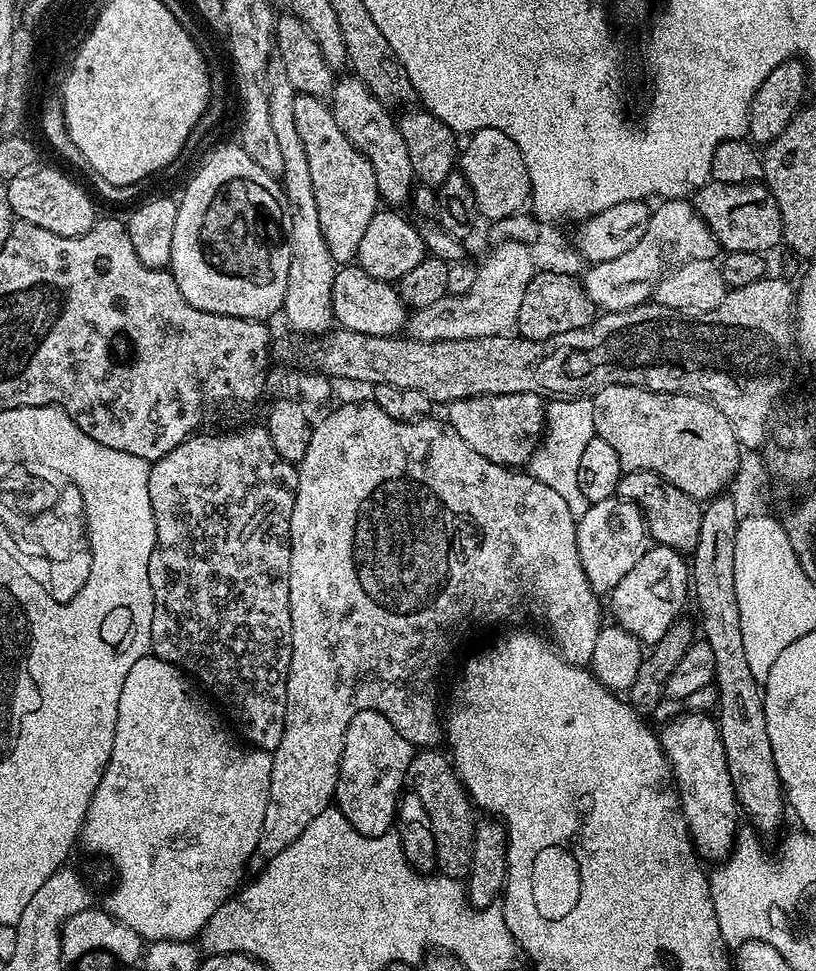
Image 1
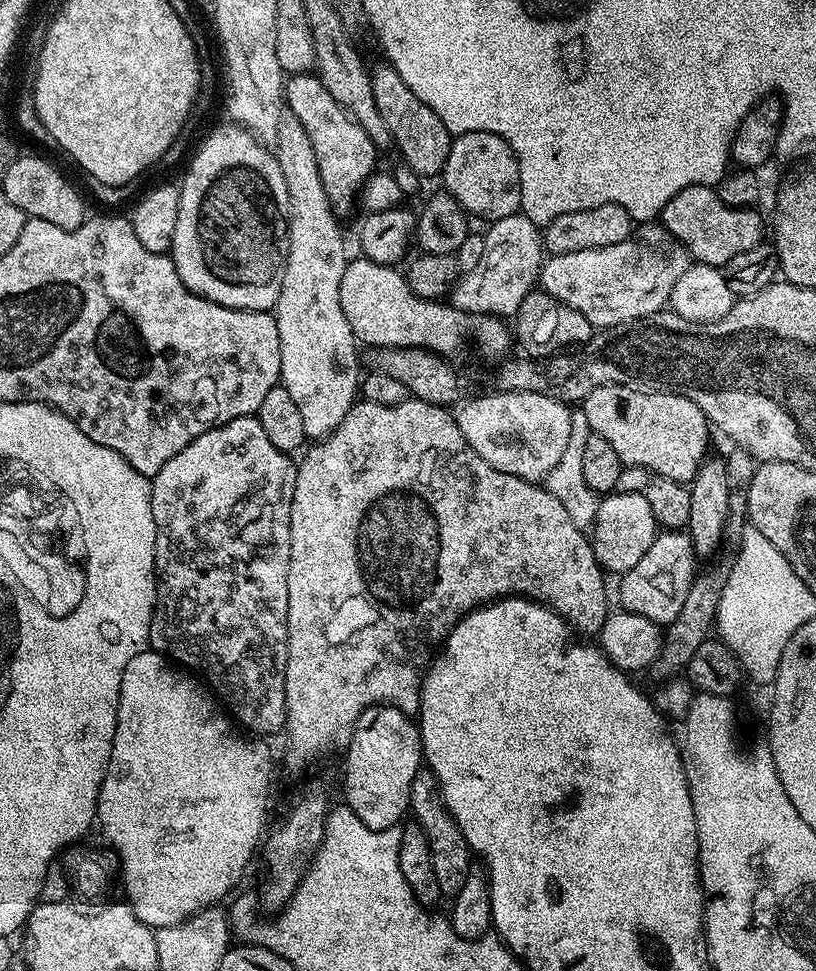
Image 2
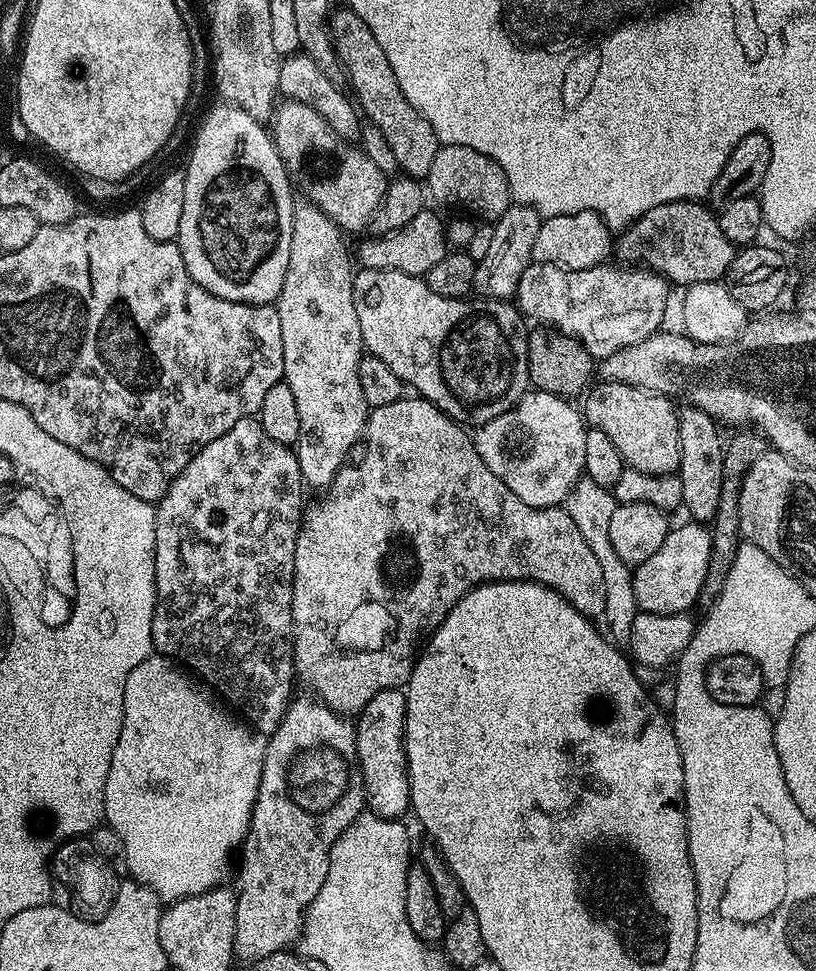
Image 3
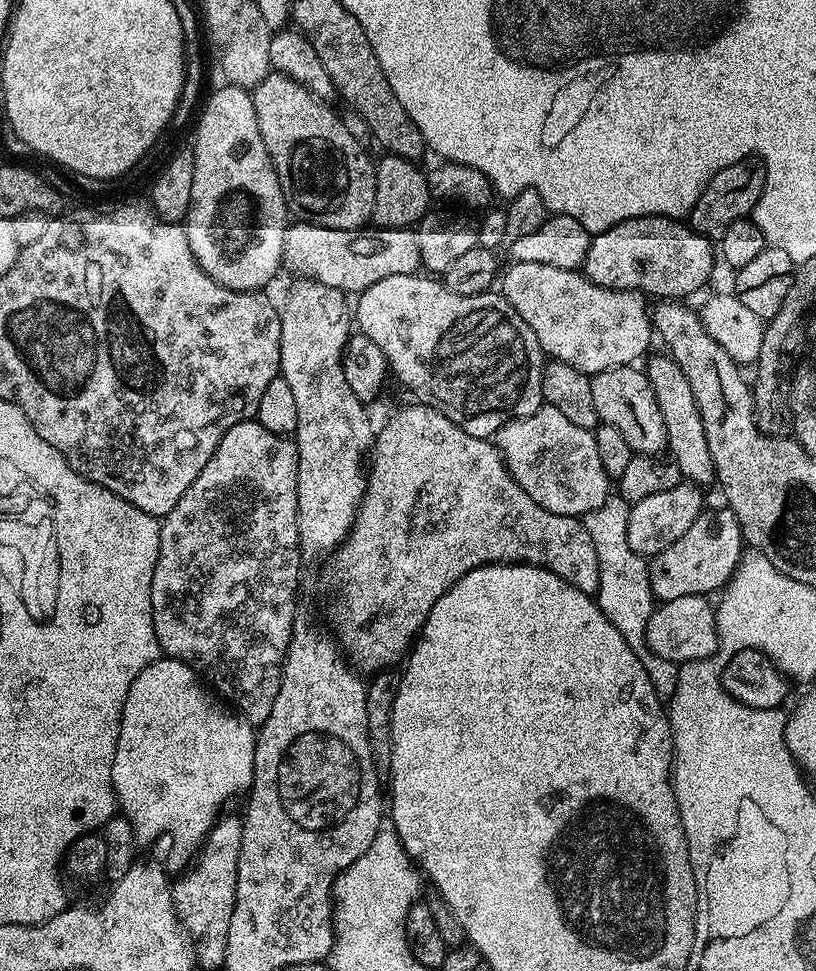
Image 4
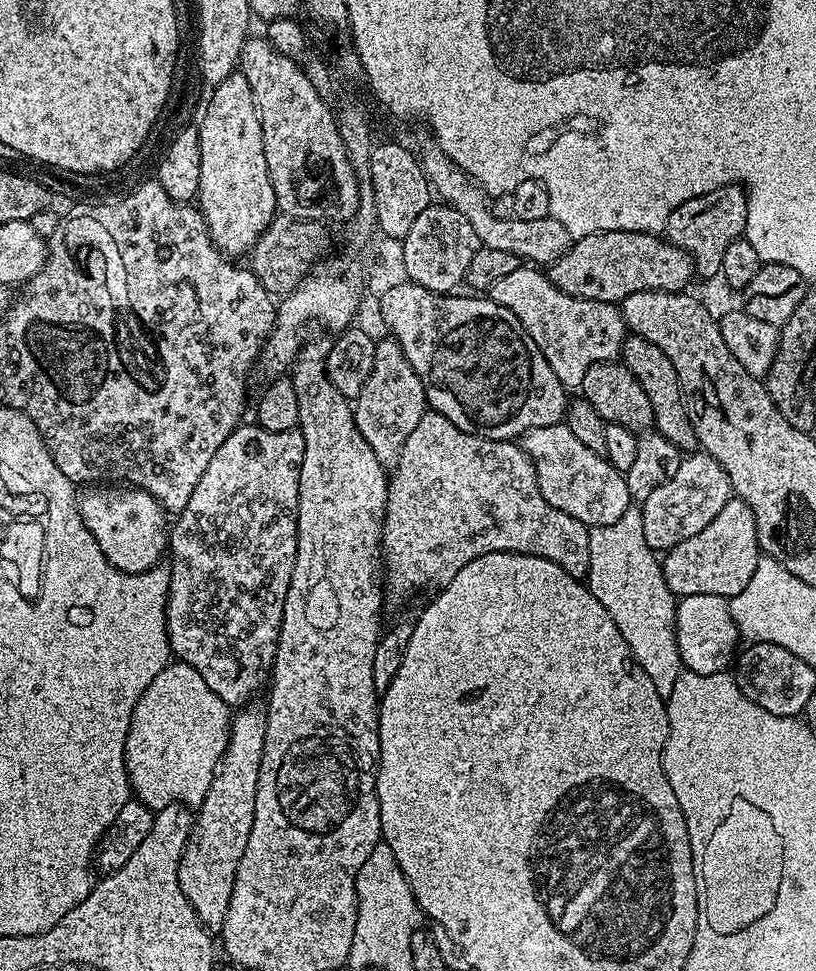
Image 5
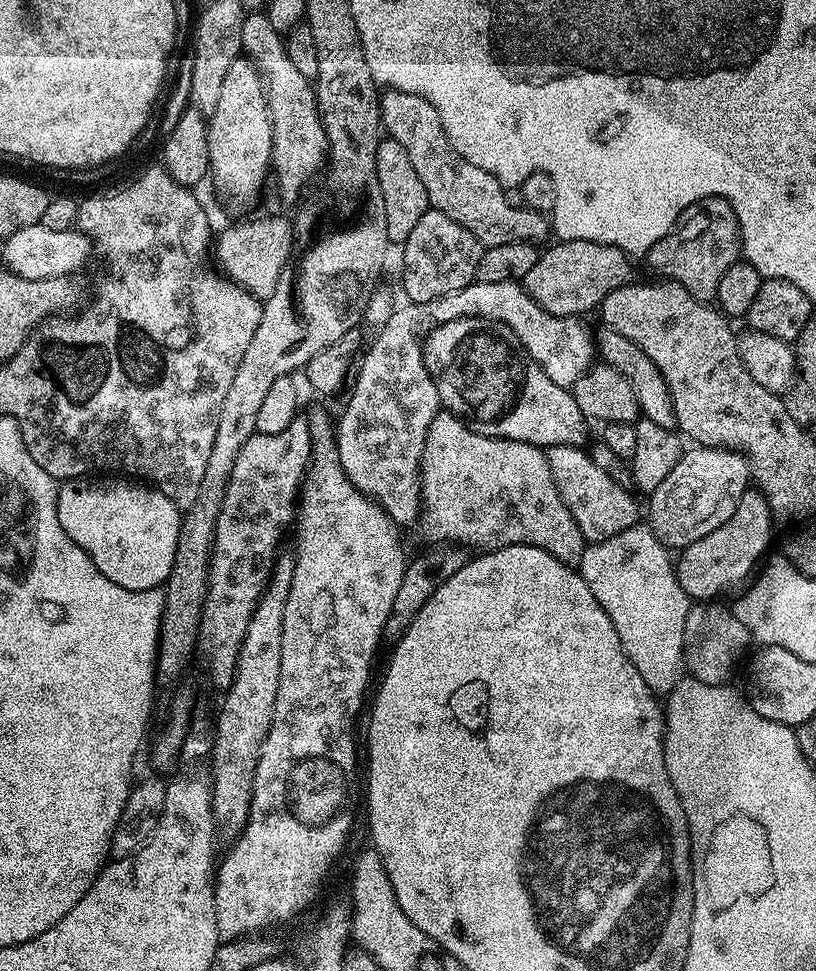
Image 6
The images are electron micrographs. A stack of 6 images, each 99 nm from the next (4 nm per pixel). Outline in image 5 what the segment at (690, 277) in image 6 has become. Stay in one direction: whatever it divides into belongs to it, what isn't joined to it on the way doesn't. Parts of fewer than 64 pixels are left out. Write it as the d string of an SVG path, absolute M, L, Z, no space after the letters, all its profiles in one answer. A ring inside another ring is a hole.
M724 184L698 198L690 198L690 202L678 206L678 210L674 210L674 214L670 214L668 219L666 239L669 244L678 246L686 250L686 254L690 254L697 277L717 275L730 242L743 237L747 209L747 191L738 184Z

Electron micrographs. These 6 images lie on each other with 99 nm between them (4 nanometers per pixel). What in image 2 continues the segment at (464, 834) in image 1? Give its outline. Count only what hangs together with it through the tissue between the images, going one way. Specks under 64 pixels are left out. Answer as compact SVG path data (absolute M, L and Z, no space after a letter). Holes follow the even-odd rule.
M421 770L416 773L412 787L410 812L415 823L419 824L421 830L428 836L430 858L434 858L434 871L438 878L441 897L455 898L458 890L462 890L462 886L466 886L466 878L470 871L468 863L474 860L474 856L467 842L462 838L460 827L454 822L454 818L448 813L448 807L440 799L436 779L432 772Z

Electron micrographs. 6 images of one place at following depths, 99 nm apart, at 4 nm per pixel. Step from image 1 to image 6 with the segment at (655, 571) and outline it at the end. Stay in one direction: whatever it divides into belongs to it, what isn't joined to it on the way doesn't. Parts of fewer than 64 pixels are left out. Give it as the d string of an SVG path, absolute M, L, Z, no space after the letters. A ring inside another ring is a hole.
M759 490L744 491L734 514L722 526L718 526L714 534L698 538L698 542L679 553L675 561L676 579L693 601L715 601L712 600L715 596L732 592L739 584L746 583L748 575L750 580L758 565L765 559L764 551L772 540L772 532L774 533L772 507L764 493Z

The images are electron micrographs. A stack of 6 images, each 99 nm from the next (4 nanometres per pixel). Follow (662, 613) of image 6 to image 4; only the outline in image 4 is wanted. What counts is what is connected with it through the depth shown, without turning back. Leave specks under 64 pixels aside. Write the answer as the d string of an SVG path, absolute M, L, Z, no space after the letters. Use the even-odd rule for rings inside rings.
M619 494L609 495L608 501L601 508L596 508L583 517L582 523L590 534L590 542L594 542L594 554L598 554L600 581L594 599L600 605L602 614L606 614L610 622L614 622L618 634L622 634L622 638L626 638L630 647L640 655L646 674L650 674L654 694L658 694L660 700L667 702L672 699L676 689L680 669L674 662L658 658L658 654L648 651L644 635L654 607L654 597L650 590L649 561L630 550L630 542L626 538L626 526L630 526L630 505Z

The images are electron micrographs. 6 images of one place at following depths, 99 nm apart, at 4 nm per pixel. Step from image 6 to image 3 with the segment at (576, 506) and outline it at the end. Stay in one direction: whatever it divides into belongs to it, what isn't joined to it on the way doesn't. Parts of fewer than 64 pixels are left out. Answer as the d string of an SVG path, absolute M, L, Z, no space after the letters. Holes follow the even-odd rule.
M529 390L504 414L479 425L474 443L482 462L526 506L554 508L563 505L572 488L585 475L586 434L588 428L581 409L571 399L549 392Z

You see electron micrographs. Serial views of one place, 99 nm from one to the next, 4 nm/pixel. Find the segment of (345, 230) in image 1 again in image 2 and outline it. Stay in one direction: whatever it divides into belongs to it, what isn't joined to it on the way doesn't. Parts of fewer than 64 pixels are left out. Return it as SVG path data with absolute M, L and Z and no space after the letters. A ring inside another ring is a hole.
M305 74L288 76L284 86L287 111L306 130L310 146L314 146L314 158L318 158L318 174L322 174L322 186L326 186L326 198L330 198L332 211L337 214L348 212L358 204L358 197L369 177L377 171L378 149L370 134L362 130L347 110L338 106L330 90L322 86L319 76Z

